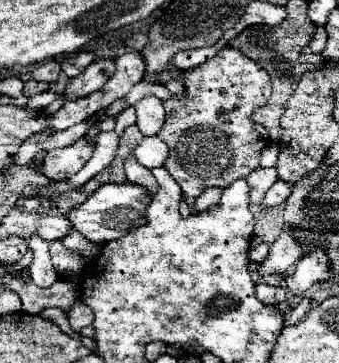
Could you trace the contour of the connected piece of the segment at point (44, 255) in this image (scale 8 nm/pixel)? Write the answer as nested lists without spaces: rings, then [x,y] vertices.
[[[33,235],[27,241],[27,245],[33,251],[33,261],[29,265],[29,275],[31,275],[33,283],[39,287],[49,287],[51,283],[57,281],[55,269],[51,265],[51,257],[49,257],[49,243],[45,239],[39,239],[37,235]]]

